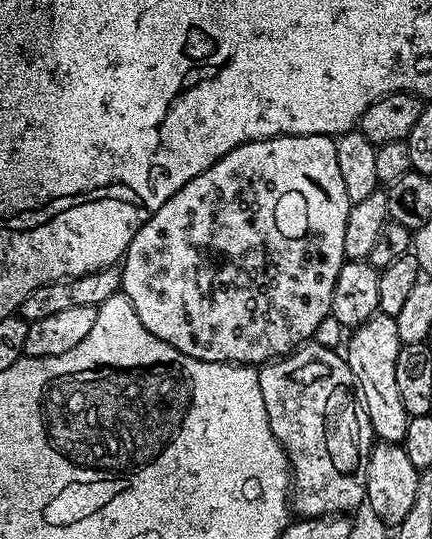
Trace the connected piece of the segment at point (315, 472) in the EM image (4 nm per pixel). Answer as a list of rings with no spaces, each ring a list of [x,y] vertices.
[[[307,342],[301,348],[296,348],[288,355],[269,364],[261,365],[258,381],[260,394],[264,394],[264,406],[268,414],[268,426],[272,434],[282,444],[286,456],[290,459],[292,473],[292,508],[299,517],[313,518],[315,516],[336,516],[339,514],[353,513],[353,508],[358,508],[367,503],[366,475],[370,456],[348,456],[338,442],[338,430],[334,426],[334,406],[338,400],[334,394],[340,394],[340,400],[346,394],[346,386],[342,382],[354,380],[353,372],[346,364],[345,359],[335,349],[325,348],[315,342]]]

